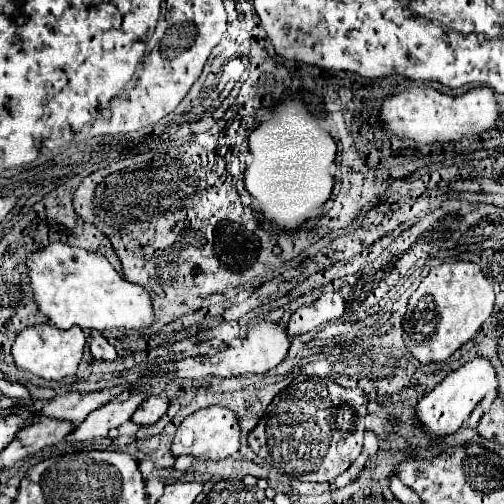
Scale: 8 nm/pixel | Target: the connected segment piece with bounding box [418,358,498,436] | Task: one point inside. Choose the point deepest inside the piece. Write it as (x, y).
(442, 411)

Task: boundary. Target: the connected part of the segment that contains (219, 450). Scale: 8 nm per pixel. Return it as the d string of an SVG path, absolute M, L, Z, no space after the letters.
M208 406L202 408L194 414L190 414L178 428L174 444L172 444L172 454L174 456L184 456L192 454L196 458L206 458L206 460L222 460L240 450L240 422L236 412L230 408L222 406Z

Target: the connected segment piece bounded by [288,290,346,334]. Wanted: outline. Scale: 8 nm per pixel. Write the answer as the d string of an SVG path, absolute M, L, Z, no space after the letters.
M338 290L326 292L318 300L314 300L312 304L300 306L292 314L292 318L288 322L288 334L304 334L304 332L314 330L316 326L328 322L328 320L340 318L344 314L344 308L346 308L346 304L344 304L344 298Z

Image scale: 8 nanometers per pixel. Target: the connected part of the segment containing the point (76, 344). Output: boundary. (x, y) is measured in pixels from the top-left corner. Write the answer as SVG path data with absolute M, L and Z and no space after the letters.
M36 324L24 328L12 346L12 356L18 368L24 368L44 380L62 380L66 376L74 376L78 370L78 362L84 352L84 334L78 326L72 326L70 330L60 330L50 324Z

